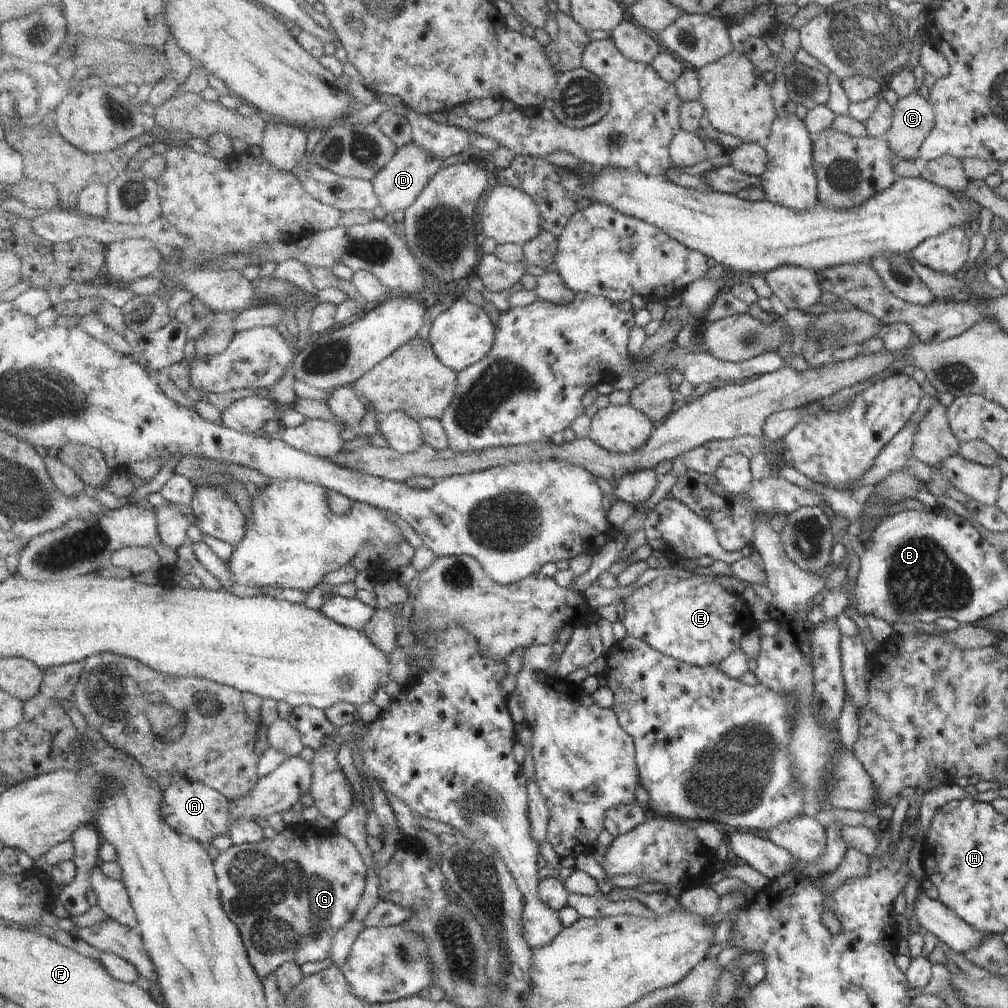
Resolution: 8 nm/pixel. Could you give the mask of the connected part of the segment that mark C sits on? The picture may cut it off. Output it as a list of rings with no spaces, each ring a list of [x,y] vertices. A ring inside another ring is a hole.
[[[915,92],[898,98],[892,107],[892,124],[883,140],[888,148],[906,161],[917,160],[921,142],[934,126],[934,111],[931,102]]]

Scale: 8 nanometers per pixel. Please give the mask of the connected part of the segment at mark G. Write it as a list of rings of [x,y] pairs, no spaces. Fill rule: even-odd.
[[[309,823],[303,825],[286,825],[273,838],[264,838],[259,843],[233,844],[227,850],[221,852],[214,860],[221,897],[224,902],[224,910],[232,918],[233,923],[240,929],[253,969],[256,970],[260,977],[270,976],[286,963],[296,963],[299,966],[303,966],[306,962],[321,962],[321,960],[330,958],[332,956],[332,943],[335,934],[341,928],[344,928],[349,923],[349,920],[354,918],[356,909],[361,904],[361,898],[367,889],[368,866],[365,865],[364,858],[361,857],[360,850],[356,848],[356,845],[336,831],[329,838],[323,839],[317,837],[317,831],[318,829],[309,826]]]

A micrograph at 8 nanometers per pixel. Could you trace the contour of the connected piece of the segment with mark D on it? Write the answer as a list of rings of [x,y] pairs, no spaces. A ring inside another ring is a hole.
[[[415,144],[401,148],[396,156],[371,181],[375,195],[382,209],[389,215],[397,210],[407,210],[428,187],[429,182],[440,172],[441,161],[434,160],[422,152]]]

